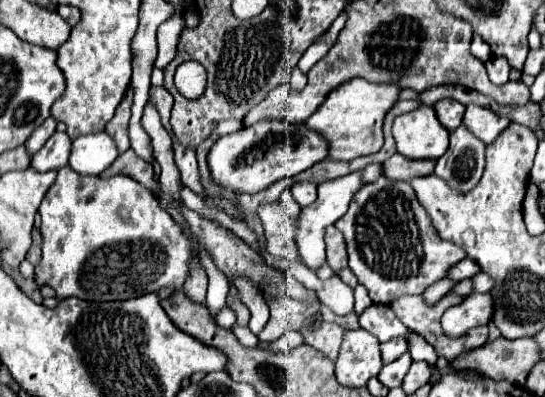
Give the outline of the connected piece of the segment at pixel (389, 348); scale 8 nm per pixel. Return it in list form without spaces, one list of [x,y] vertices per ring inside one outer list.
[[[391,338],[391,340],[383,342],[383,344],[381,344],[383,362],[389,364],[389,362],[397,360],[405,350],[407,350],[407,340],[405,340],[405,338]]]

